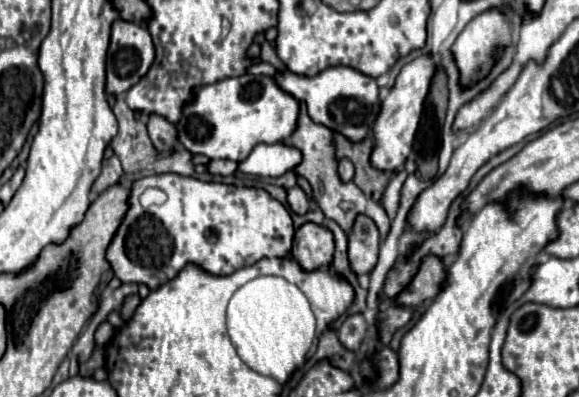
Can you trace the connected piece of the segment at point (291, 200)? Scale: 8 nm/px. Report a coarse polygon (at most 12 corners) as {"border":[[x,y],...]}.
{"border":[[300,186],[288,188],[288,204],[296,214],[308,210],[308,198]]}

